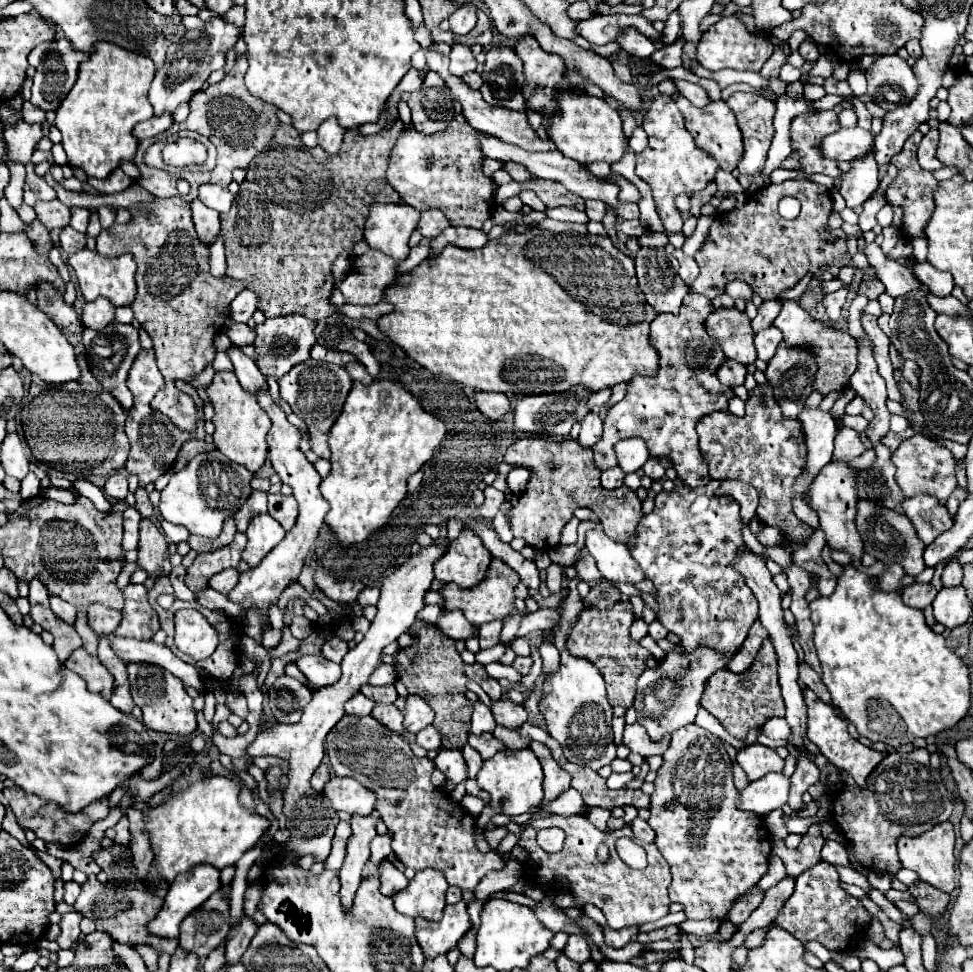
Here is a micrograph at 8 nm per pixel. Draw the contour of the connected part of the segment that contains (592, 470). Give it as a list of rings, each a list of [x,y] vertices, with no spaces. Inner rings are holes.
[[[532,438],[516,440],[504,456],[506,462],[522,464],[532,470],[532,478],[530,478],[526,490],[520,494],[520,500],[516,502],[516,506],[512,508],[512,514],[510,514],[514,538],[522,538],[534,550],[548,552],[558,546],[560,532],[566,526],[566,522],[574,516],[574,510],[590,508],[600,518],[606,536],[610,536],[612,540],[618,540],[622,544],[630,544],[630,540],[634,540],[638,520],[644,516],[642,508],[640,508],[642,506],[640,498],[625,485],[616,490],[602,488],[600,472],[594,464],[594,458],[592,458],[594,452],[590,448],[588,450],[580,448],[574,442],[574,452],[560,452],[560,448],[556,448],[556,446],[552,450],[548,450],[548,448],[544,450],[544,446],[540,442],[544,444],[544,440],[532,440]],[[550,460],[556,462],[554,472],[548,468]]]

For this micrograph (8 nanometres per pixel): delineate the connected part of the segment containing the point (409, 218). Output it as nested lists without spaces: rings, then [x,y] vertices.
[[[374,204],[366,220],[364,238],[370,248],[378,248],[394,260],[406,260],[410,234],[416,230],[420,212],[406,204]]]

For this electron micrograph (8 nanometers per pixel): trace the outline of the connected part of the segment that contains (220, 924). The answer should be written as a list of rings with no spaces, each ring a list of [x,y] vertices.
[[[222,890],[212,894],[200,908],[190,912],[180,924],[180,948],[198,956],[208,956],[230,932],[228,900],[222,898]]]

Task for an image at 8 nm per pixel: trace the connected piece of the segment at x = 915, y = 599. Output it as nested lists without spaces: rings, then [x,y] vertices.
[[[912,584],[908,588],[904,588],[904,594],[902,594],[902,600],[906,606],[912,606],[912,608],[926,608],[928,604],[934,602],[938,590],[930,584]]]

